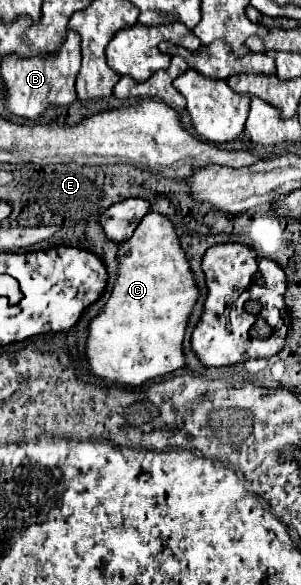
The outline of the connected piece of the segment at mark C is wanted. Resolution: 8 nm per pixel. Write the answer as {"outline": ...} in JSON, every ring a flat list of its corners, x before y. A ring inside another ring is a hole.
{"outline":[[146,213,134,235,122,245,118,279,108,305,88,325,86,359,92,375,140,387,148,379,184,367,184,329,198,299,198,289,174,227,160,213]]}

